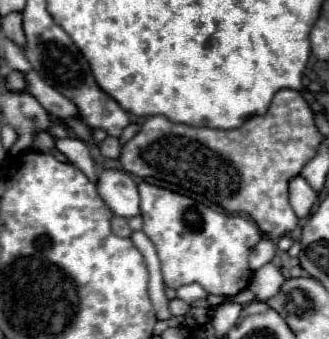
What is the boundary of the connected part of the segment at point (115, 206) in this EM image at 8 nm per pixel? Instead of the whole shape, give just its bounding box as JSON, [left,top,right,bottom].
[96,169,140,217]

